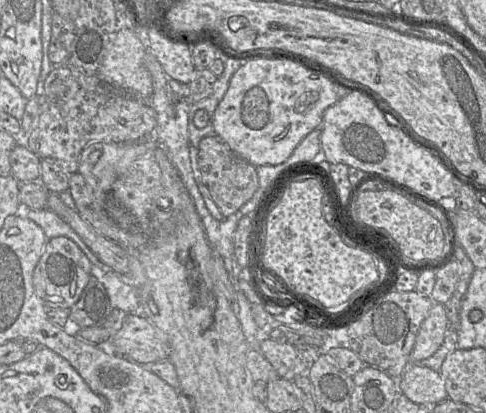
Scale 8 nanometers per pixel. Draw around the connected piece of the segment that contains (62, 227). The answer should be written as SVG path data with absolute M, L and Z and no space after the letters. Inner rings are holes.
M20 203L16 215L35 222L42 228L48 239L56 237L67 237L71 239L82 250L92 265L100 267L105 273L110 270L98 260L78 234L63 219L51 210L34 210L28 208L28 206L21 206Z

